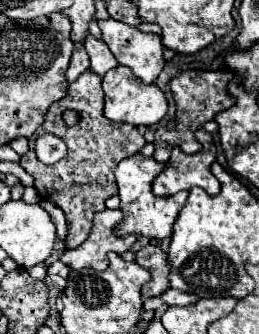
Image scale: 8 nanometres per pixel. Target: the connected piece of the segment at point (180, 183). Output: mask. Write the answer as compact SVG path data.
M196 130L196 140L202 144L202 150L196 154L184 154L180 148L172 148L166 168L152 182L152 192L156 196L172 196L194 186L200 186L210 196L220 192L220 182L210 172L210 164L216 160L212 134Z

